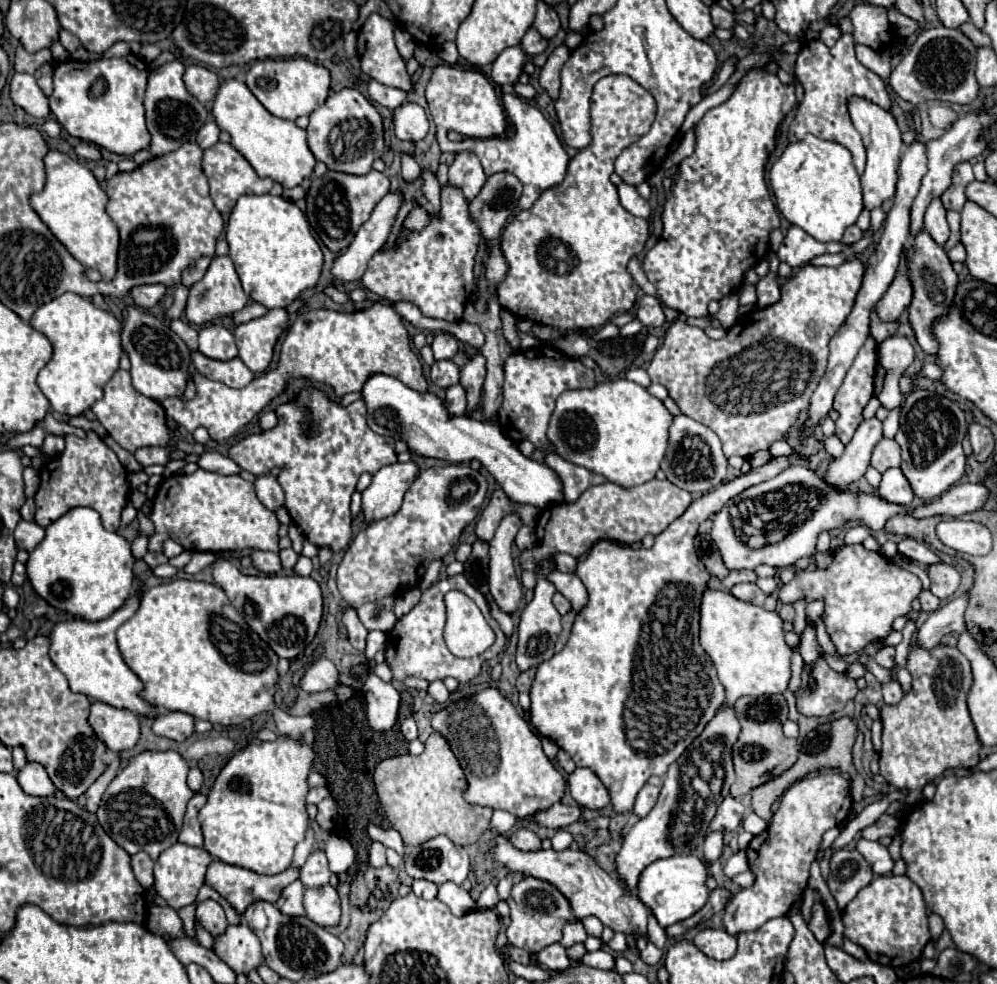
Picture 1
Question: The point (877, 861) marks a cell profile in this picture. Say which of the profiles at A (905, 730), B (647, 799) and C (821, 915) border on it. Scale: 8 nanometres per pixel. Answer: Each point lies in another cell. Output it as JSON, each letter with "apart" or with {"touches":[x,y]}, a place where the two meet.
{"A":"apart","B":"apart","C":"apart"}

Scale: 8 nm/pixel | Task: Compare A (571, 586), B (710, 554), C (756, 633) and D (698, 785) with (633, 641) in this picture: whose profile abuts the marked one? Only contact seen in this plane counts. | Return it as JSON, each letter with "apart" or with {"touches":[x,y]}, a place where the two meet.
{"A":{"touches":[585,588]},"B":{"touches":[699,557]},"C":{"touches":[707,652]},"D":{"touches":[691,743]}}

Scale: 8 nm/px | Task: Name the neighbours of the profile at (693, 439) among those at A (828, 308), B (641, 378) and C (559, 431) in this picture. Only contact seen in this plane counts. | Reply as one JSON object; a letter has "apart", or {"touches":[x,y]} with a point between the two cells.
{"A":{"touches":[709,428]},"B":"apart","C":{"touches":[667,443]}}

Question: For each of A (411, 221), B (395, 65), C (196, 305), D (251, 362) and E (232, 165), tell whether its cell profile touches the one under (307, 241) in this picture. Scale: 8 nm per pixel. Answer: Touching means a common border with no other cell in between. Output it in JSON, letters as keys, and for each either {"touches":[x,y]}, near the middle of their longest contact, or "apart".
{"A":"apart","B":"apart","C":{"touches":[239,278]},"D":{"touches":[278,306]},"E":{"touches":[245,194]}}

